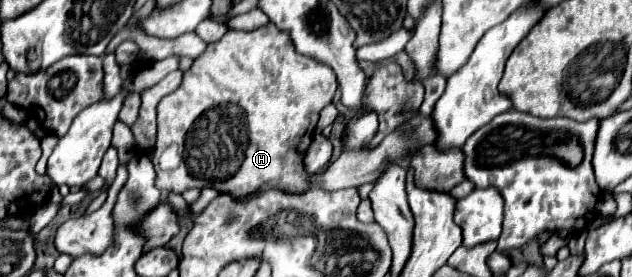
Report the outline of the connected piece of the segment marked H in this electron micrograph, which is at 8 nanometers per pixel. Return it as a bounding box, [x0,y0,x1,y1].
[152,23,336,199]

